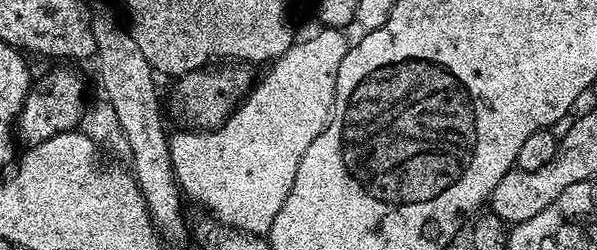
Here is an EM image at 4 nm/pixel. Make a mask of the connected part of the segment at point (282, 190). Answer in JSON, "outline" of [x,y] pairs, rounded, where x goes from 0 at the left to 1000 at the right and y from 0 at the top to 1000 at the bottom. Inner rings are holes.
{"outline":[[[543,108],[531,140],[523,140],[518,156],[506,160],[504,172],[503,160],[491,168],[486,200],[444,280],[451,284],[444,292],[442,320],[437,332],[434,320],[424,344],[409,408],[389,448],[389,464],[370,508],[358,508],[353,524],[338,528],[327,516],[308,516],[303,520],[303,540],[293,544],[290,536],[286,544],[281,592],[288,632],[288,688],[295,696],[296,736],[313,792],[317,780],[332,824],[343,828],[350,844],[343,848],[350,864],[360,868],[370,896],[387,900],[410,932],[442,932],[447,928],[452,900],[459,900],[459,868],[466,868],[466,844],[472,836],[472,820],[479,820],[479,788],[492,740],[492,700],[499,692],[499,644],[506,644],[506,620],[513,612],[513,596],[519,596],[519,572],[526,564],[526,548],[533,548],[533,532],[539,532],[539,516],[549,496],[549,464],[556,456],[556,424],[563,384],[563,328],[566,324],[566,260],[573,260],[573,228],[580,228],[586,184],[586,156],[581,156],[576,136],[575,120]]]}

